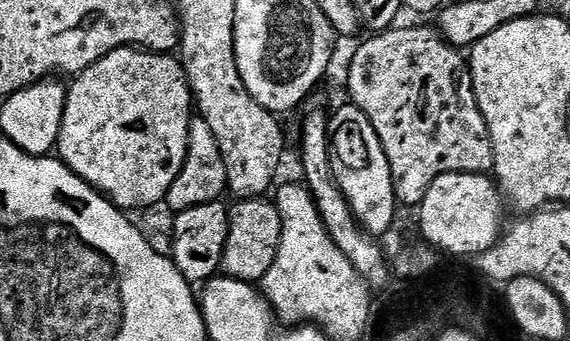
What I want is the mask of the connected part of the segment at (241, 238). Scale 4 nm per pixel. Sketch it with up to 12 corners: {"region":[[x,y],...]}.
{"region":[[245,198],[229,213],[222,273],[262,283],[277,260],[274,201]]}

